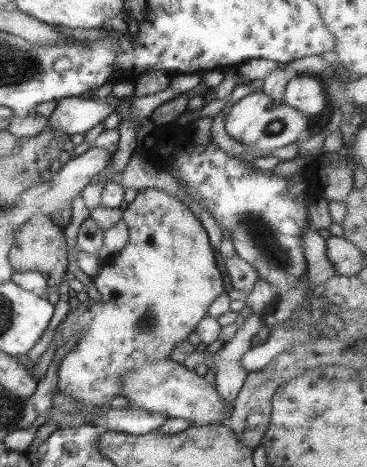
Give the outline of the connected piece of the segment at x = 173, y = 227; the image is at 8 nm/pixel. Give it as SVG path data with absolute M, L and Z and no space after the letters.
M158 190L139 191L135 201L129 203L128 208L122 212L122 218L127 224L129 231L128 243L124 246L124 249L120 250L116 255L109 257L105 264L100 267L99 273L93 278L94 286L96 286L98 292L102 294L101 300L80 302L76 309L70 309L64 321L56 328L54 341L52 341L55 349L58 350L58 348L64 346L72 336L78 336L78 341L74 343L74 347L72 347L70 351L66 351L66 355L58 361L58 369L56 369L58 370L57 385L66 396L72 396L74 400L78 400L78 404L84 404L84 406L90 408L107 406L107 403L112 400L114 396L120 395L120 392L122 392L120 376L122 376L126 370L170 358L178 342L188 340L190 333L196 331L198 322L208 316L210 304L225 293L222 272L220 271L221 262L219 254L216 249L212 248L208 240L208 234L202 223L196 218L196 215L190 211L188 205L184 205L182 201L178 200L178 197Z

